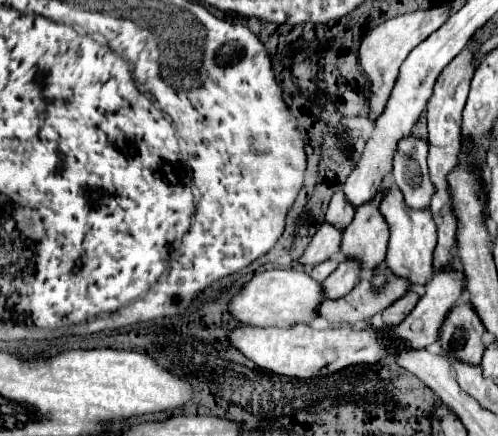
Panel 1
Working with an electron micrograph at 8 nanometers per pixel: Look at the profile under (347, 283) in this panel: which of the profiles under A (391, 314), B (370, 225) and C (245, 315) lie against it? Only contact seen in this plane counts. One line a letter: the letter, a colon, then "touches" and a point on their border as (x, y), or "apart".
A: apart
B: touches (357, 262)
C: touches (321, 291)

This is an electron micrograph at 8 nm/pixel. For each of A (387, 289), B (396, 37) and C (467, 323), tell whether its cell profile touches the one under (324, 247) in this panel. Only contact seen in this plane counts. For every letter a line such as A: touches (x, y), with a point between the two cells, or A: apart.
A: apart
B: apart
C: apart

